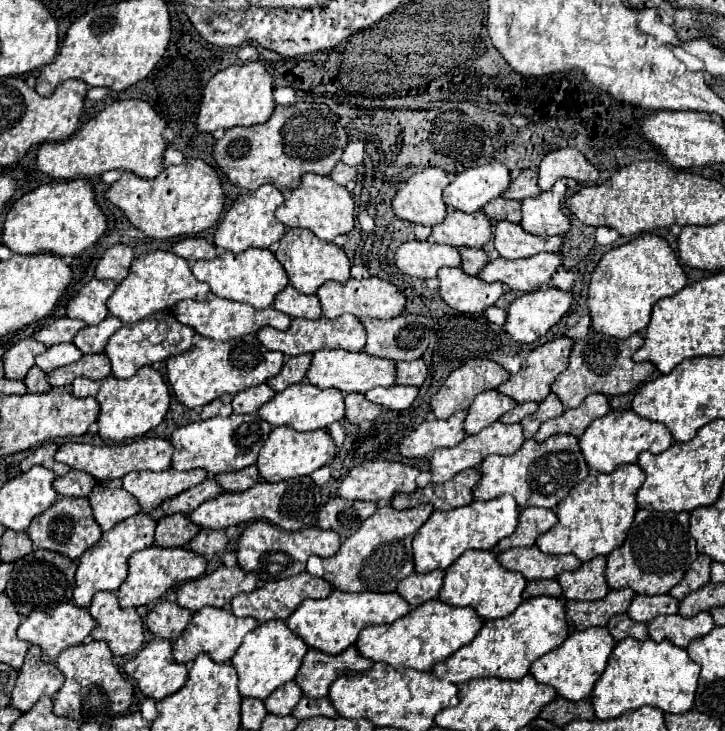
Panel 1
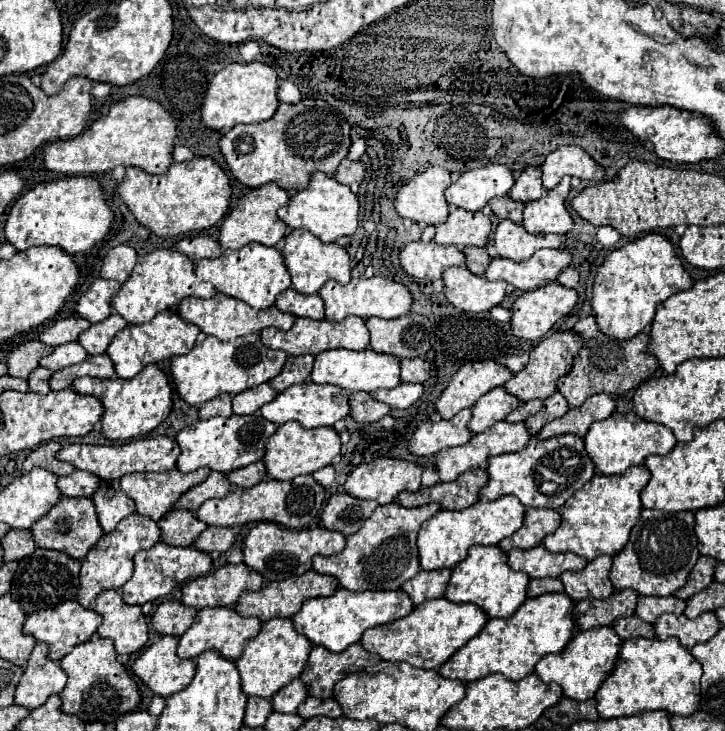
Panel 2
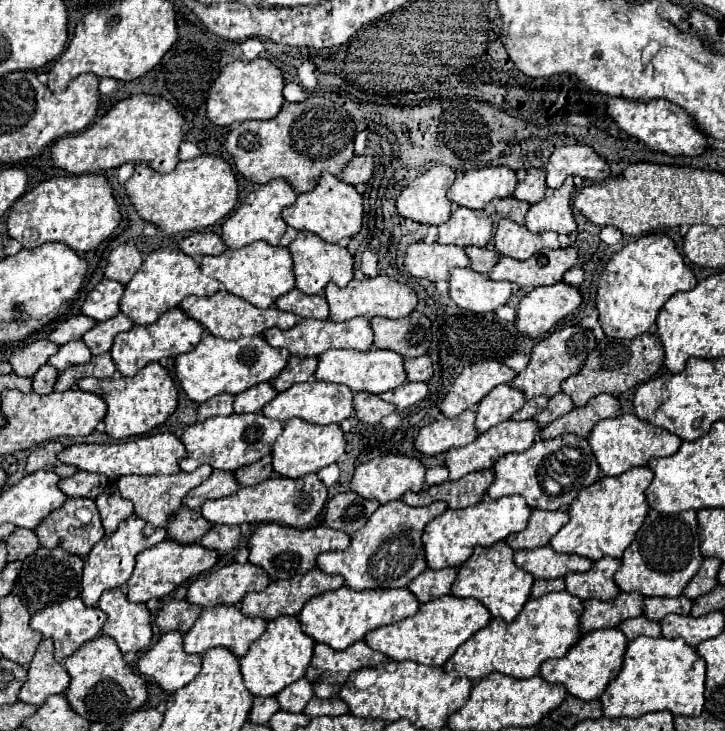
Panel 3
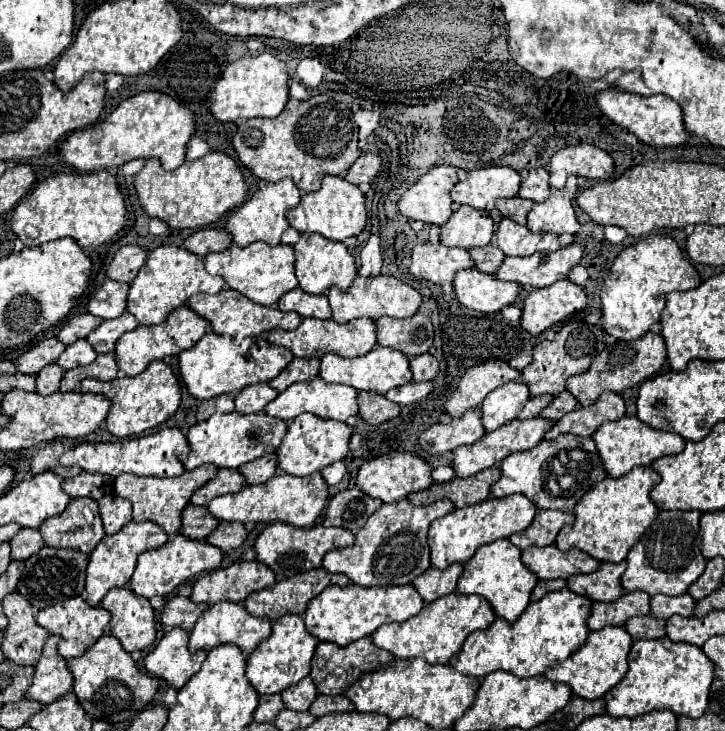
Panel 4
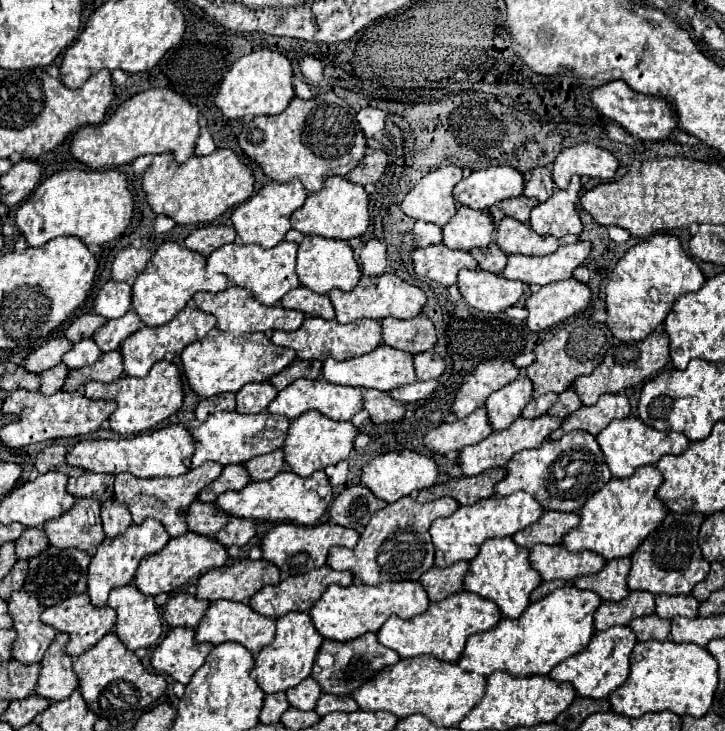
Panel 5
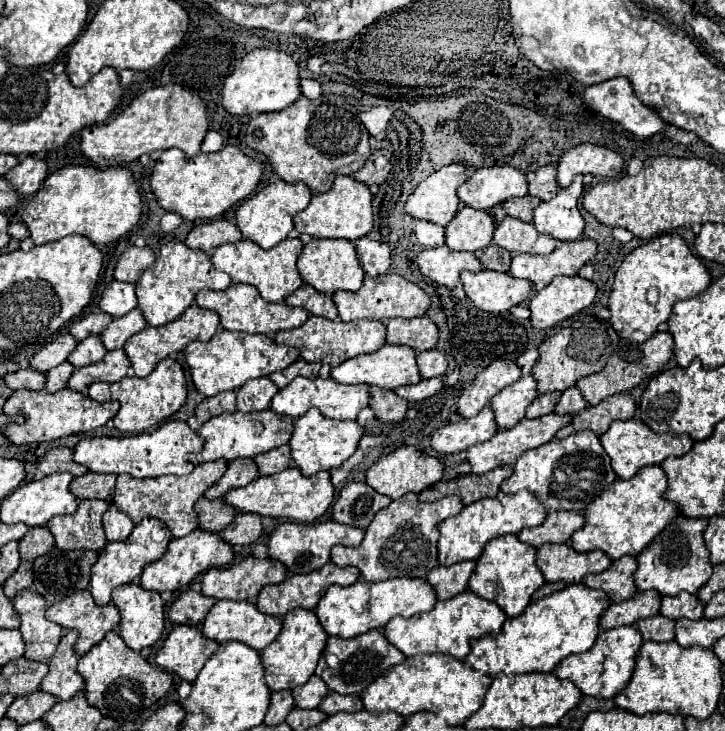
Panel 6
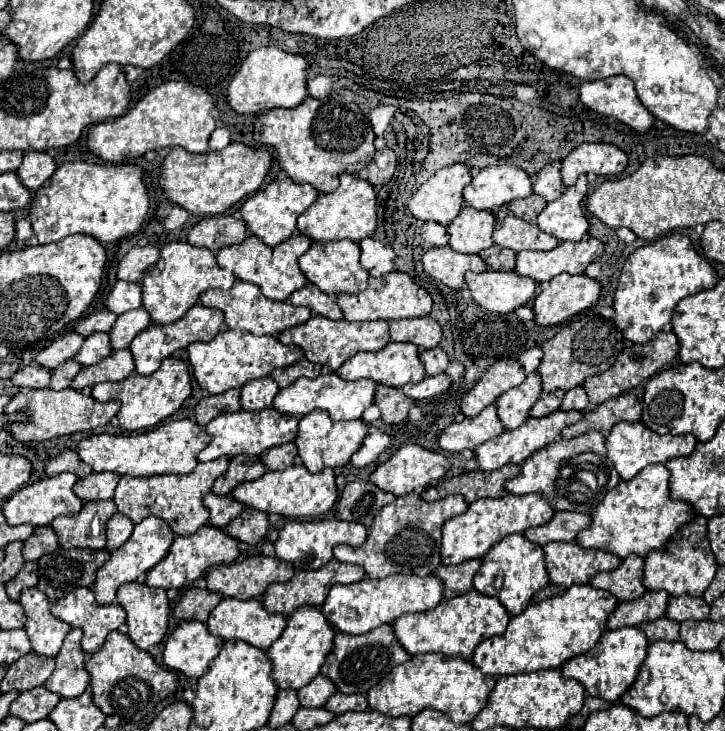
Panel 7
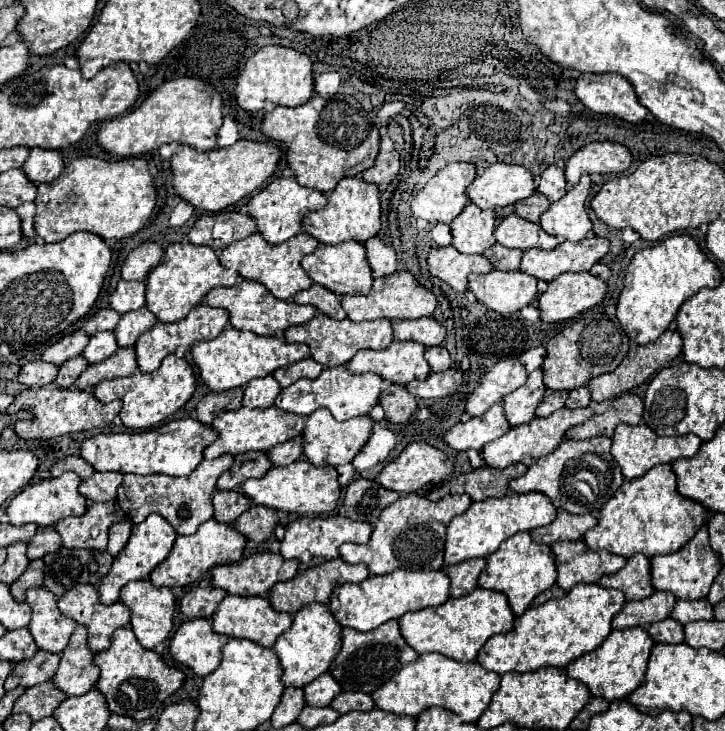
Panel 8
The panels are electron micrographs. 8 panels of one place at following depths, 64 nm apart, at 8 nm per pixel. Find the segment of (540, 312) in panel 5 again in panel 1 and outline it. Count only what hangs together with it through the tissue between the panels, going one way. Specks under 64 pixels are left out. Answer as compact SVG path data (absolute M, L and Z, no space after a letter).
M554 286L522 294L510 304L504 328L516 342L536 342L570 310L572 300L572 292Z

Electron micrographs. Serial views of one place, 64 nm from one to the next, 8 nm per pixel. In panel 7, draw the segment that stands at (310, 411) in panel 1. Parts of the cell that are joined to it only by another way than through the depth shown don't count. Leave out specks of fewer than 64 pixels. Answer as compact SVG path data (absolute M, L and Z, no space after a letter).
M334 372L322 374L314 380L300 378L300 380L292 382L290 386L282 388L276 394L274 408L280 410L282 414L290 414L290 416L296 416L296 418L302 418L308 412L320 408L320 410L328 410L328 414L334 422L338 422L338 420L356 420L356 418L362 416L362 412L368 406L374 404L376 386L378 384L374 380L340 380L340 376L336 376Z

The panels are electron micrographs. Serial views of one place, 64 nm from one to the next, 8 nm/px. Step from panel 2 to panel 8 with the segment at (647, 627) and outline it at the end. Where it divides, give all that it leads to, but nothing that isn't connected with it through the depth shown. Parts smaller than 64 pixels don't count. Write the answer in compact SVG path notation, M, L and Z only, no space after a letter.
M672 618L652 622L646 630L650 632L650 636L656 642L664 642L664 644L680 644L680 642L684 642L684 624L680 624L678 620L672 620Z

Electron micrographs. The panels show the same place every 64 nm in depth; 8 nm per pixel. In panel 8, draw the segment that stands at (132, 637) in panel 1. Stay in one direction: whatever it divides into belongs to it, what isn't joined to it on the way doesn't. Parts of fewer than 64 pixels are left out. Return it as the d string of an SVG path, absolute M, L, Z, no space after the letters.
M138 580L138 582L130 582L122 588L120 600L130 608L132 630L144 648L152 650L156 644L160 644L168 638L168 634L174 626L174 612L176 612L176 598L170 588L158 588L158 586L150 584L150 580Z

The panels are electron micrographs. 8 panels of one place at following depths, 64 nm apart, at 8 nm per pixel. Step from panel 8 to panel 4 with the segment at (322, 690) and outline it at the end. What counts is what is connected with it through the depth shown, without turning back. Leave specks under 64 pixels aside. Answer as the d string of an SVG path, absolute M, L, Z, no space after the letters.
M308 676L302 678L296 686L290 686L290 688L286 688L286 690L282 692L282 700L284 700L286 708L296 710L296 712L308 710L316 696L318 696L316 684L314 684Z

